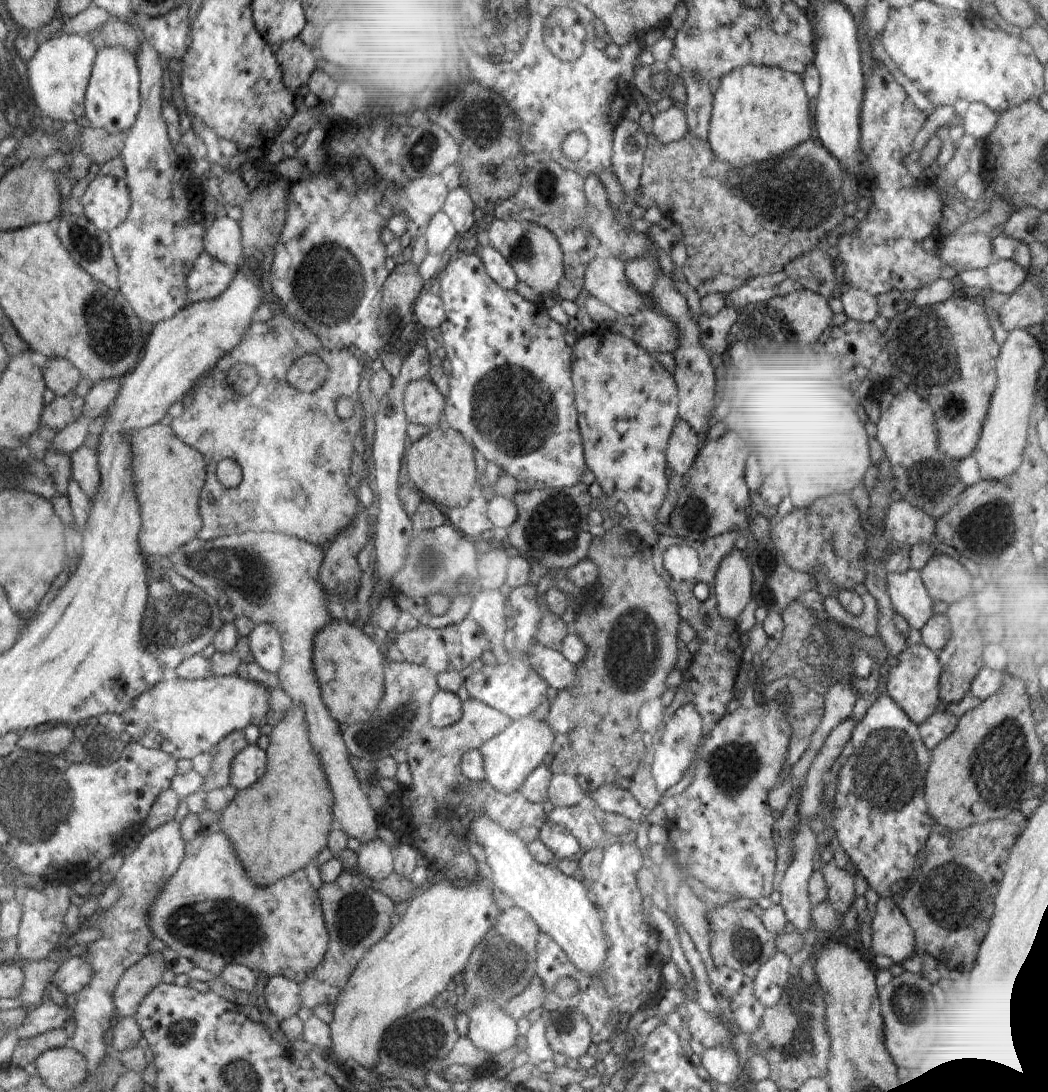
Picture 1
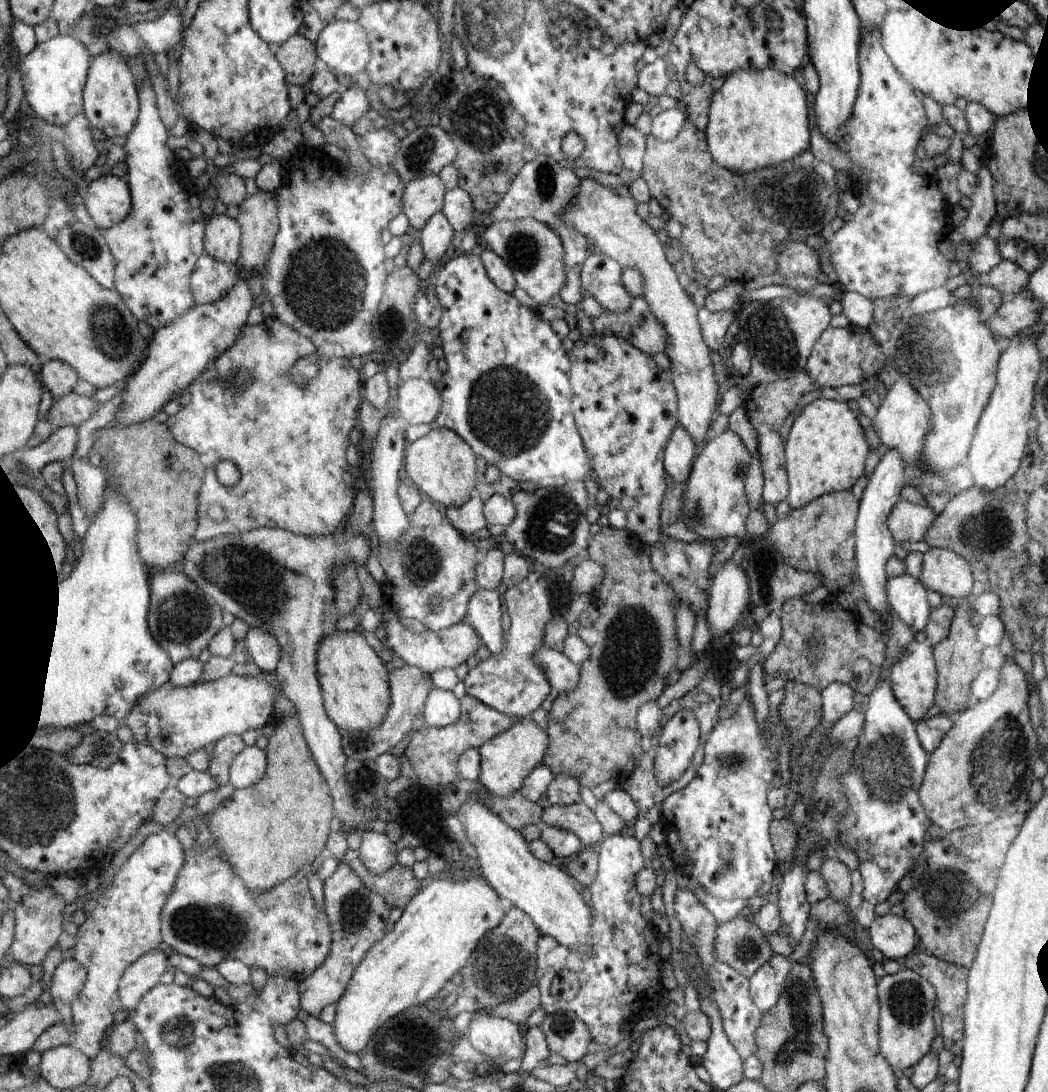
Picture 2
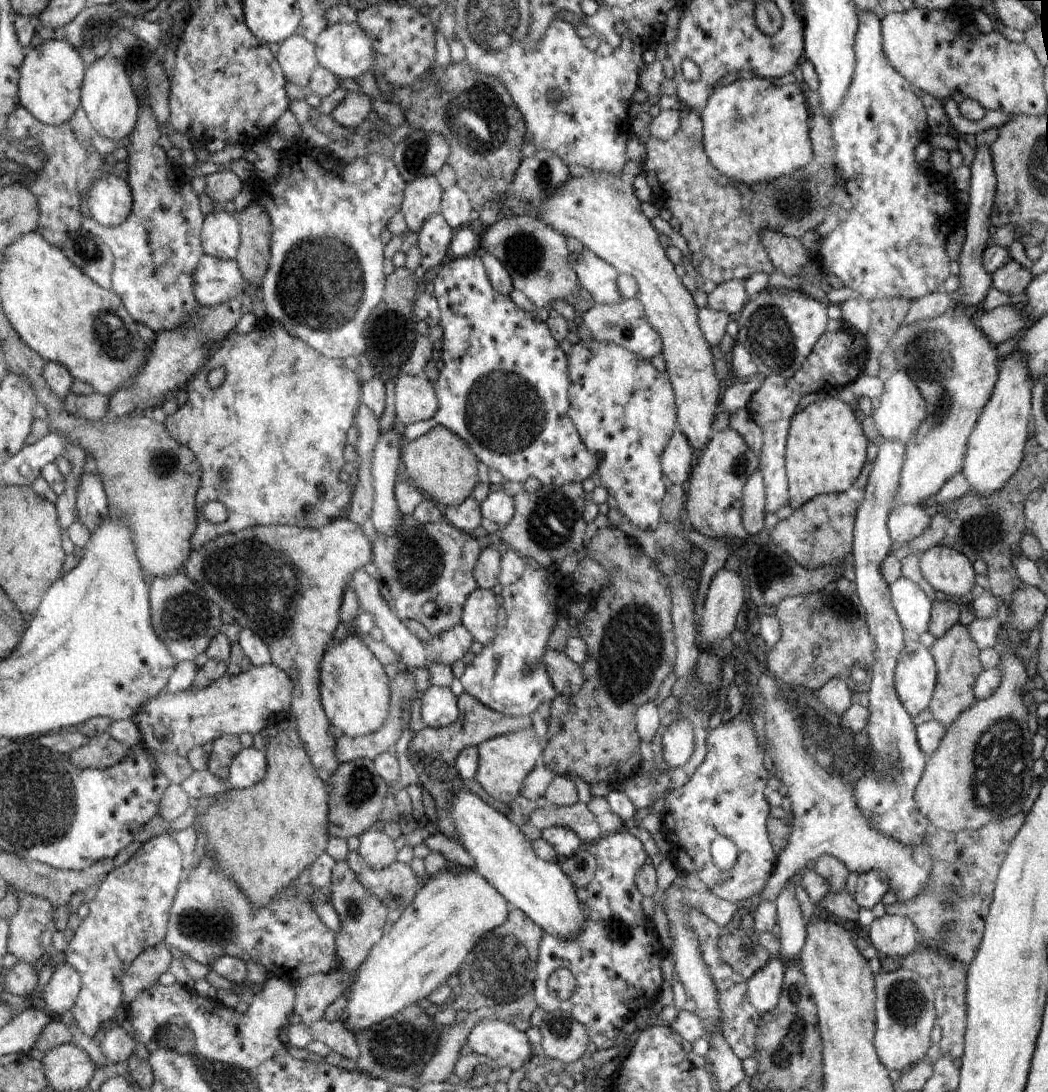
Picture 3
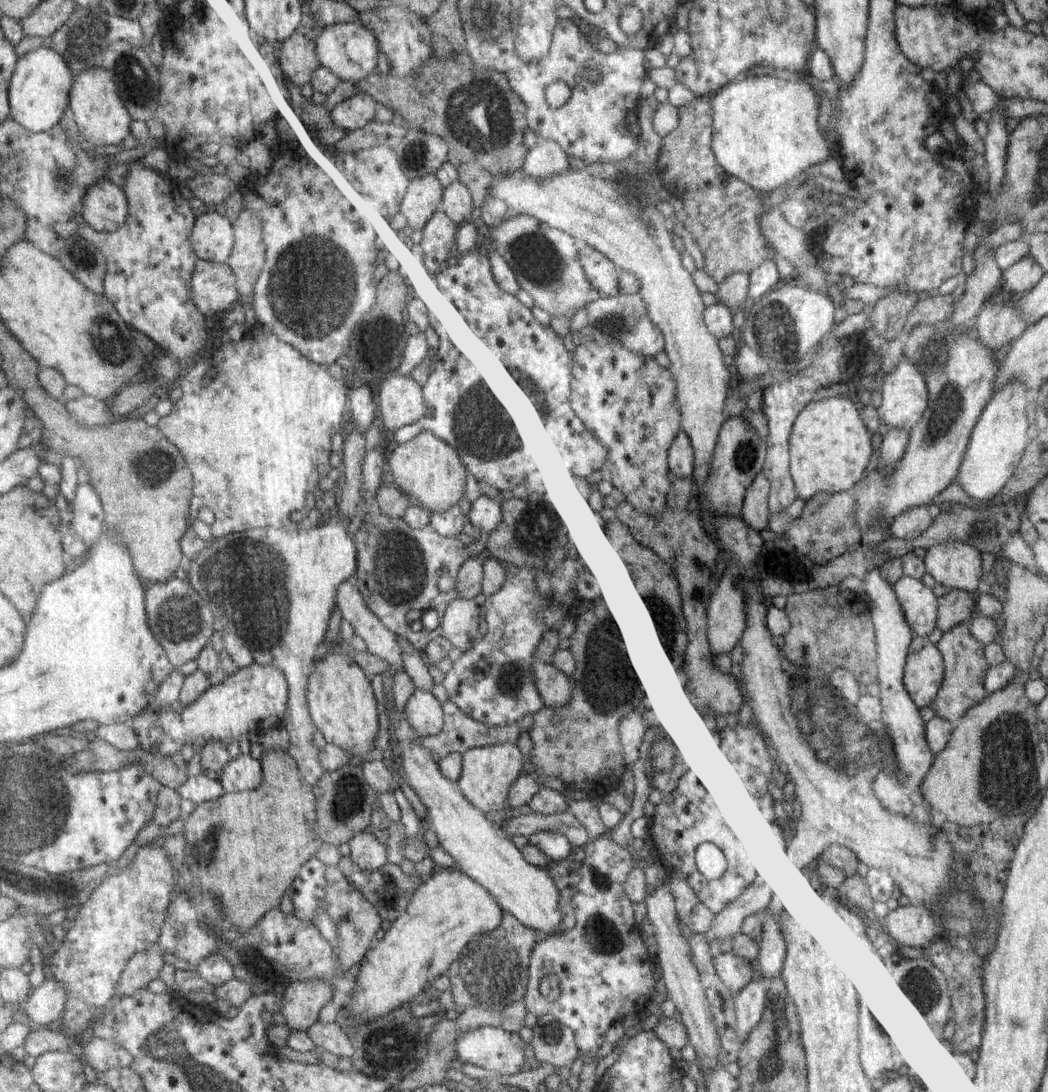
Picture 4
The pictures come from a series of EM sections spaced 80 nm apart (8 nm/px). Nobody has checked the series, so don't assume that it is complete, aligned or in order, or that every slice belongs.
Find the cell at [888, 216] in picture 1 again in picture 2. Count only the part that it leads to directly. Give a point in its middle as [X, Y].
[890, 249]

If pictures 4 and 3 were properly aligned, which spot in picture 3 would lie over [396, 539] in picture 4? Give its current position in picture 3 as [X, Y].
[410, 530]

